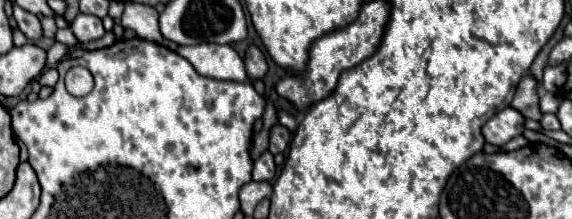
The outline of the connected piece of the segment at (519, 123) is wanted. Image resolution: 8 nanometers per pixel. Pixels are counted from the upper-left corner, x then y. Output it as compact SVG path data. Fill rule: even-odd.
M507 107L493 115L485 125L483 125L483 137L487 143L503 147L507 141L523 133L523 115L515 111L513 107Z

